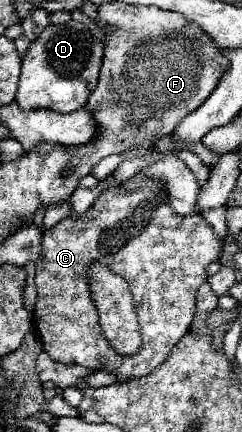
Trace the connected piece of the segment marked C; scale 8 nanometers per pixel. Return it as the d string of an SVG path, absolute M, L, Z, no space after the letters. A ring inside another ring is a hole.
M144 179L138 189L126 191L122 187L110 187L102 191L90 209L82 217L66 217L52 229L42 233L42 259L36 265L36 287L38 299L34 307L34 327L42 339L48 355L64 365L82 365L90 371L106 371L116 375L118 383L128 379L144 377L164 363L170 349L186 335L190 319L194 317L194 303L200 285L206 283L206 267L220 259L224 251L224 241L214 233L214 229L204 221L202 215L174 215L168 203L166 185L158 179ZM90 261L100 261L116 275L124 277L134 295L136 315L142 335L142 351L132 359L118 355L102 337L96 307L90 297L86 297L86 265Z

